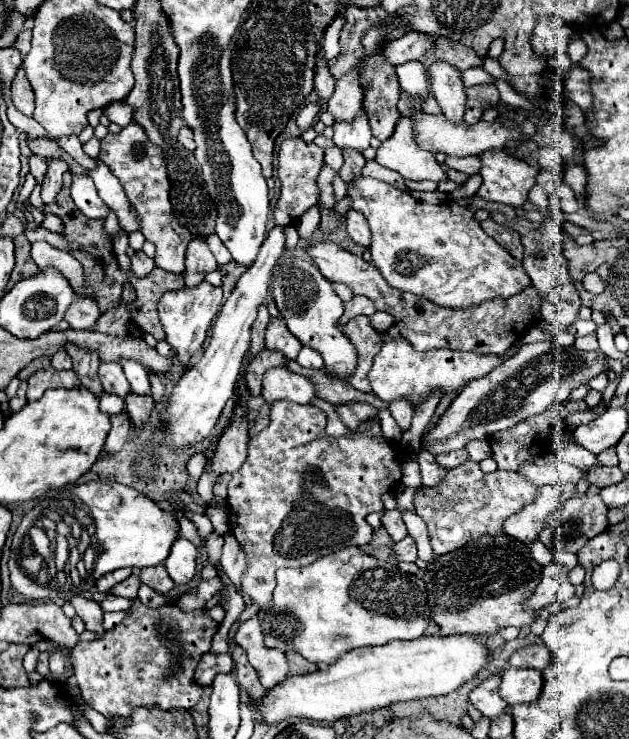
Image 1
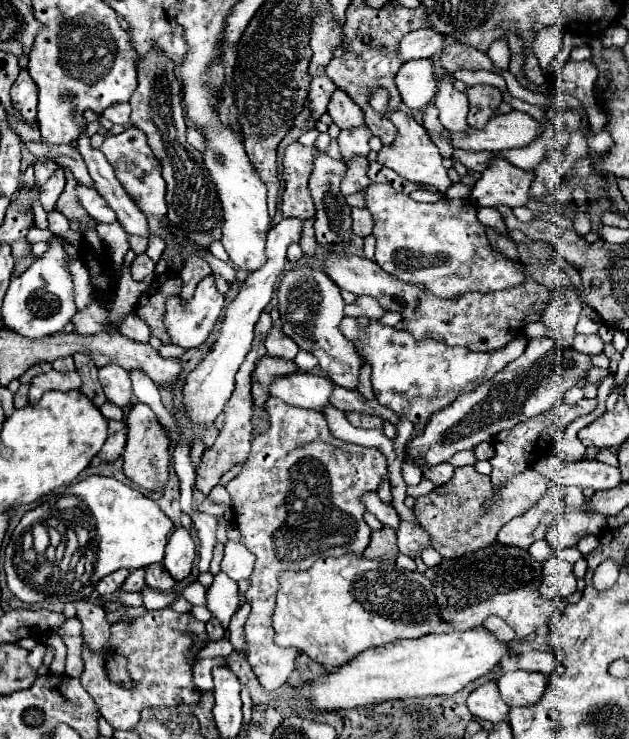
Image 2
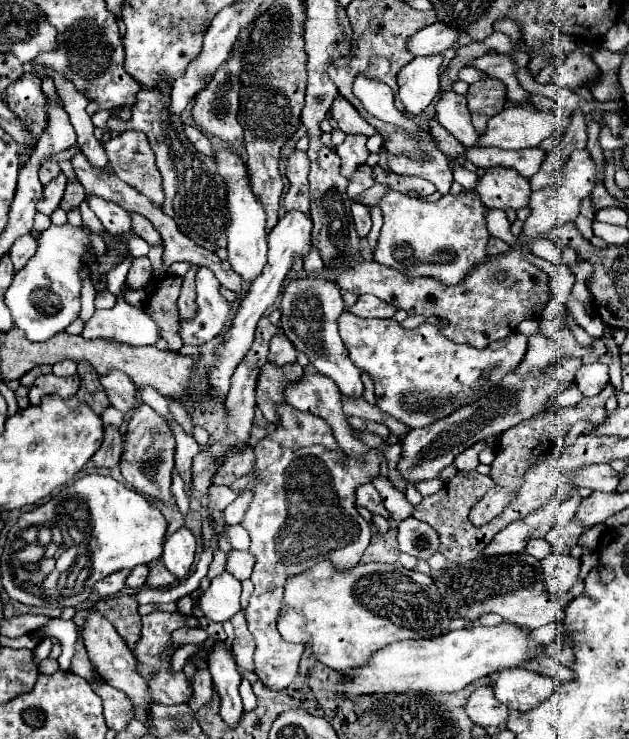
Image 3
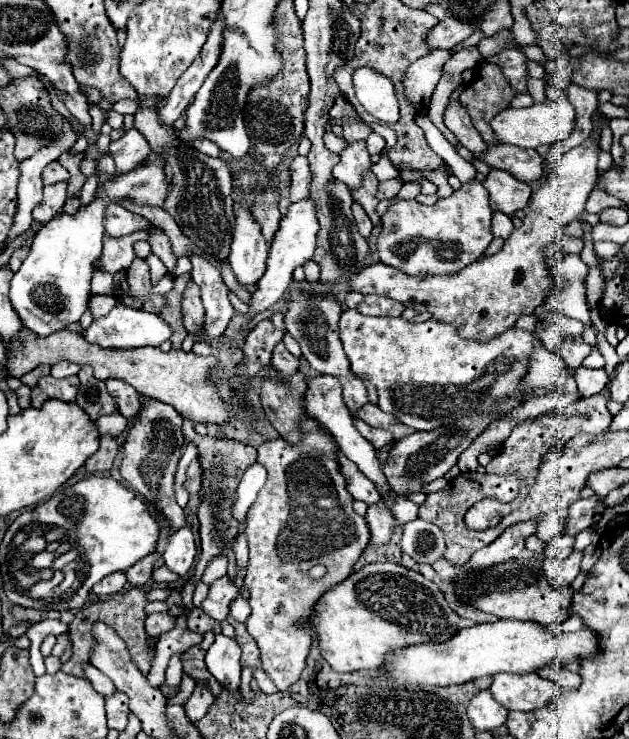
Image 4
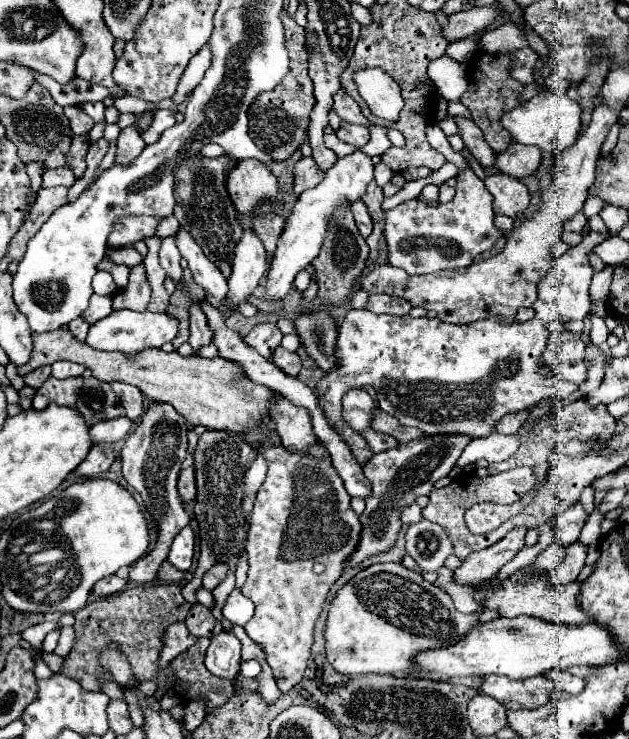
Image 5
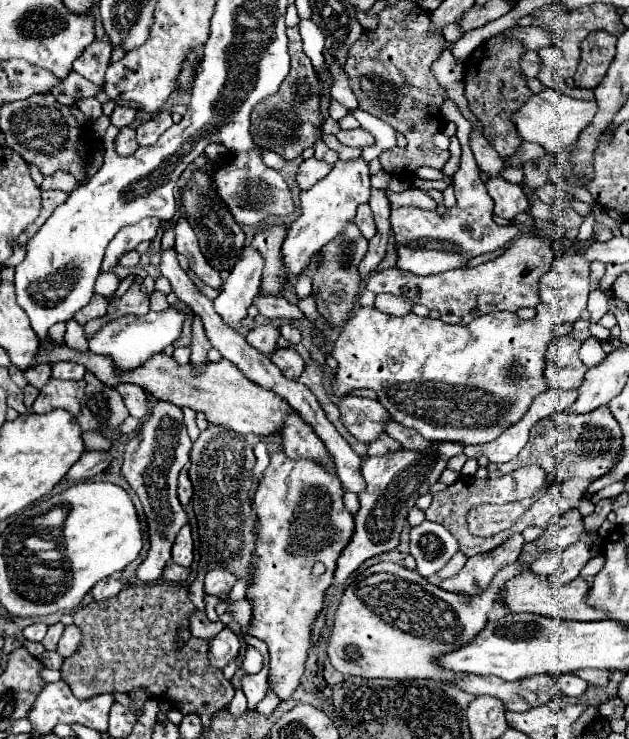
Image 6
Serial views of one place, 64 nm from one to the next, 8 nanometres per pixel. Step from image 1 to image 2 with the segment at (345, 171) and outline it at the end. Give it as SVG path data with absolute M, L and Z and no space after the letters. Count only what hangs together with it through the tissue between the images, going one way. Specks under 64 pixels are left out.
M354 158L348 164L348 172L346 172L344 182L342 182L344 194L348 196L348 194L362 192L368 184L370 184L370 178L368 178L368 160L366 158Z

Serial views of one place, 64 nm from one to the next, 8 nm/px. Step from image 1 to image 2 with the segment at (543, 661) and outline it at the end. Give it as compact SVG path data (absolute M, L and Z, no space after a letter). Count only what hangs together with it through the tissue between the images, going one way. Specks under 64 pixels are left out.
M528 650L518 656L518 668L532 670L532 672L544 672L546 676L554 674L558 670L556 666L558 666L558 660L554 658L554 654L548 654L548 652Z

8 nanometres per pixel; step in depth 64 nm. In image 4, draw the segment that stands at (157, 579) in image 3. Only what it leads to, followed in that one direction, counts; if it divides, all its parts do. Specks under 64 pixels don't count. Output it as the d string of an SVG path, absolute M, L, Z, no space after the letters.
M160 566L160 568L156 568L154 574L152 574L152 580L154 580L156 584L170 584L170 582L176 582L178 578L180 578L180 576L174 574L172 570L168 570L168 566Z

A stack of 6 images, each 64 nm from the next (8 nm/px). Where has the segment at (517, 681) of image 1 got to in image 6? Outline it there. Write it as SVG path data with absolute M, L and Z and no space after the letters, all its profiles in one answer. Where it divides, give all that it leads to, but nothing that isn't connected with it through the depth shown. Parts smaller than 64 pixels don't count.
M380 562L366 568L346 588L342 602L336 610L332 634L328 640L328 658L332 666L346 676L364 678L424 678L444 684L452 684L474 696L496 696L506 710L526 712L548 704L560 696L556 678L550 674L538 674L524 680L508 682L496 676L476 676L446 670L438 664L438 658L470 644L488 624L488 612L494 606L494 598L500 586L508 578L516 576L518 562L506 566L496 574L496 582L482 596L466 598L452 594L440 586L428 582L418 572L408 570L394 562Z

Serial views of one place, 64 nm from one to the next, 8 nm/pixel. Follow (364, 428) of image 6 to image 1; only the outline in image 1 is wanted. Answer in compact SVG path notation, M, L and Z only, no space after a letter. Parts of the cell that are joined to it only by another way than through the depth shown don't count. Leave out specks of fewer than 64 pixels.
M284 258L278 266L276 278L272 282L272 294L280 316L288 330L302 342L316 350L324 358L324 370L334 378L348 380L358 364L356 346L348 340L348 336L340 328L340 316L344 312L344 302L334 292L332 282L328 282L316 264L300 260L300 258Z

